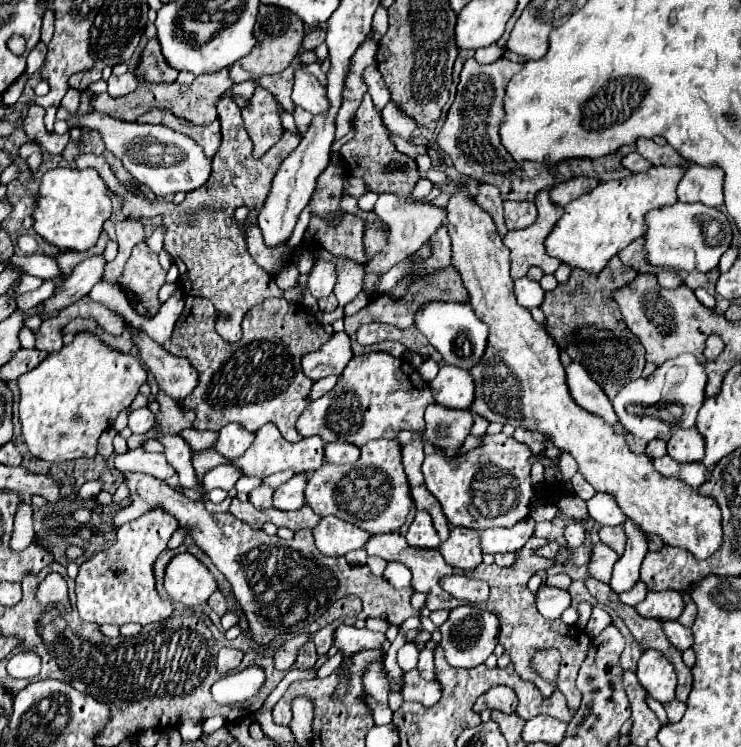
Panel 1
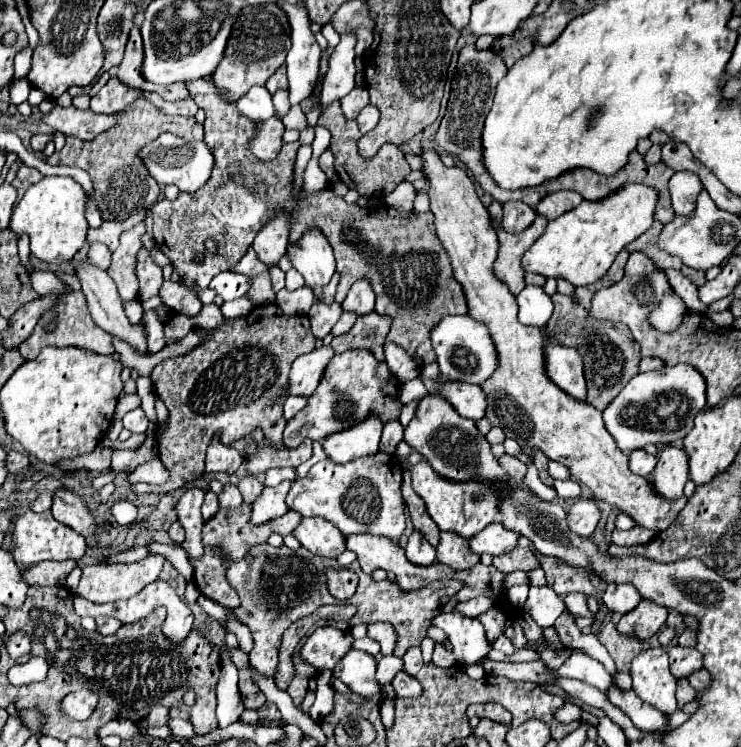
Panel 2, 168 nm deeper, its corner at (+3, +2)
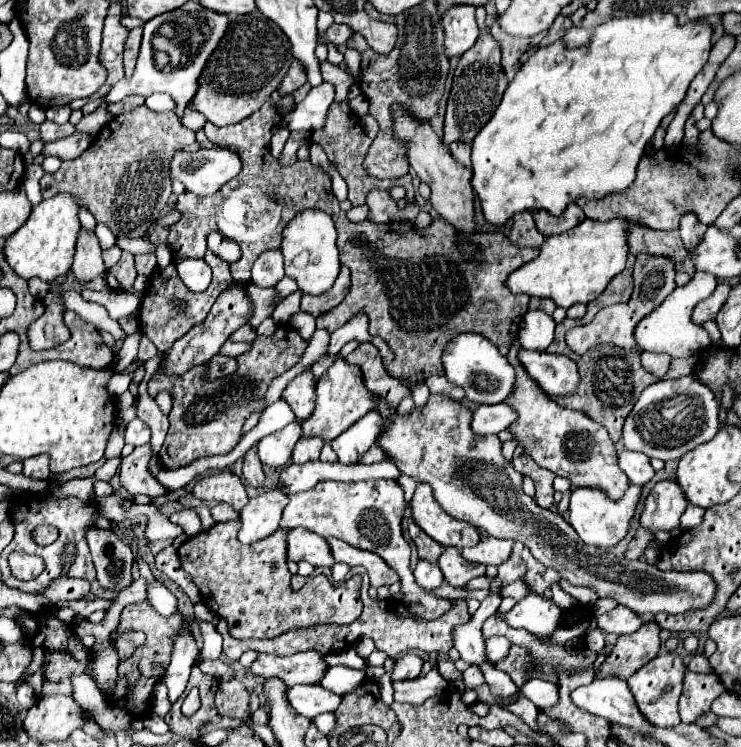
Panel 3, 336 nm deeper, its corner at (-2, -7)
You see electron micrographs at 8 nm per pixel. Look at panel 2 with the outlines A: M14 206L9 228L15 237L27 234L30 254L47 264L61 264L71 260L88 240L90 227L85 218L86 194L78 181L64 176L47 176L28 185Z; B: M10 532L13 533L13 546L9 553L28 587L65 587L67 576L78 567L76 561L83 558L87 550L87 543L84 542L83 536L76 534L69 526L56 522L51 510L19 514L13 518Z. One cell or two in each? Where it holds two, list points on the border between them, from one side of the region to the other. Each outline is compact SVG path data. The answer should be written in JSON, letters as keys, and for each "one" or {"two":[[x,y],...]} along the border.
{"A":"one","B":{"two":[[75,561],[43,560],[20,572]]}}

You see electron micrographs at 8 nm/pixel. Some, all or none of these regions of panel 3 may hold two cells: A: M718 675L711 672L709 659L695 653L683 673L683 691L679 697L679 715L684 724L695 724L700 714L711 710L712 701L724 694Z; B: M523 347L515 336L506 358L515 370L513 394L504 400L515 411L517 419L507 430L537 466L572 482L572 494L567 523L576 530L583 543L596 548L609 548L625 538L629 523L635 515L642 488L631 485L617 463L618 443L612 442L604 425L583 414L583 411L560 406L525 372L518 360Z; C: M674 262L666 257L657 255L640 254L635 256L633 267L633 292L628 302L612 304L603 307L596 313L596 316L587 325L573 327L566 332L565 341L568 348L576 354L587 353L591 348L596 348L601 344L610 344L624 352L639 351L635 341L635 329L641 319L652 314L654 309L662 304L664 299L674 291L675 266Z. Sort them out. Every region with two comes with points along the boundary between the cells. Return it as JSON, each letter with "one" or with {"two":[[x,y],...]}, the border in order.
{"A":{"two":[[685,667],[697,672],[711,673]]},"B":{"two":[[630,484],[618,499],[611,498],[598,487],[577,486],[573,488]]},"C":"one"}

